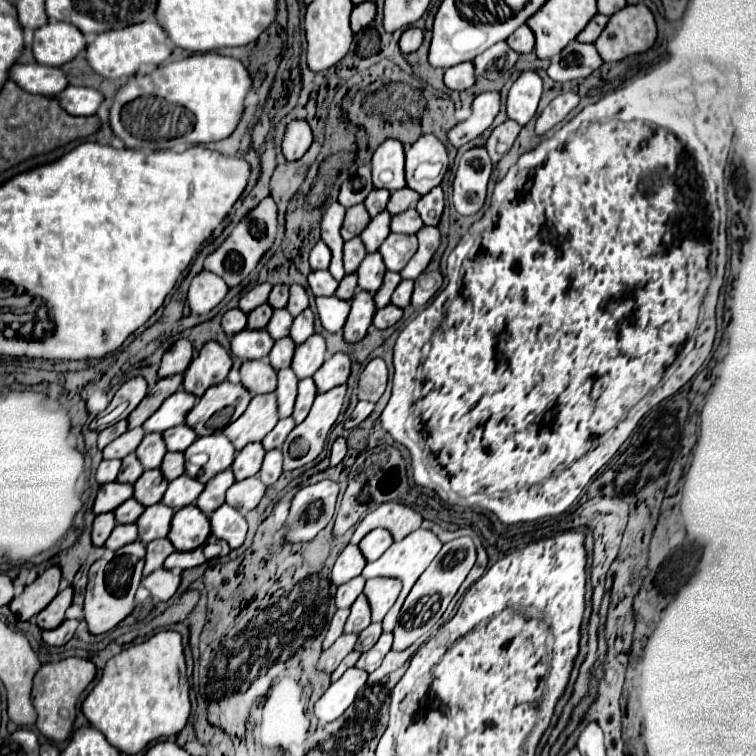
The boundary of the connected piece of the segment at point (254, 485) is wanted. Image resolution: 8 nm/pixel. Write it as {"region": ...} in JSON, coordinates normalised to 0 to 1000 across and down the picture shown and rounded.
{"region":[[[327,631],[321,636],[311,636],[300,649],[298,649],[298,663],[311,671],[319,679],[332,676],[340,671],[351,652],[351,642],[340,631]]]}

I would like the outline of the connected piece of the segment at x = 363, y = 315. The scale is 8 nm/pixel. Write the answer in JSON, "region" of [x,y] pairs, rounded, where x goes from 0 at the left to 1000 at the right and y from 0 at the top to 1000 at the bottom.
{"region":[[[472,385],[464,393],[464,411],[462,411],[462,419],[454,433],[454,448],[459,454],[470,454],[483,446],[488,425],[493,422],[493,409],[496,409],[496,403],[493,403],[491,388]]]}

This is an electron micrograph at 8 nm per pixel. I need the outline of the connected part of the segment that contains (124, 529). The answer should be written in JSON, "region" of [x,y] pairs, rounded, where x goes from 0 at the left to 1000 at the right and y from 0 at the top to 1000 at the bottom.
{"region":[[[171,692],[171,694],[155,694],[147,702],[147,708],[144,708],[144,713],[139,716],[136,724],[149,729],[149,726],[157,726],[157,724],[173,718],[173,716],[181,716],[181,697],[176,692]]]}

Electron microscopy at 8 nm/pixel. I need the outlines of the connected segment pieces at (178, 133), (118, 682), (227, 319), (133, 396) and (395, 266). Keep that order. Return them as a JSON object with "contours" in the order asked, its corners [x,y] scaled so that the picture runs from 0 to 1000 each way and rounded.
{"contours":[[[[261,70],[247,78],[224,81],[205,89],[194,99],[176,99],[171,110],[157,115],[144,142],[144,168],[171,197],[216,200],[231,192],[261,192],[298,184],[313,165],[321,144],[321,131],[332,115],[332,102],[319,81],[292,75],[287,70]]],[[[210,835],[197,848],[171,853],[147,869],[134,898],[107,930],[115,954],[160,996],[184,996],[202,978],[237,970],[250,948],[250,935],[250,901],[234,835]]],[[[303,409],[295,419],[292,419],[292,433],[298,435],[300,443],[316,440],[324,435],[324,414],[319,409]]],[[[173,499],[173,501],[168,501],[157,515],[155,515],[155,520],[149,522],[149,528],[147,528],[147,533],[142,536],[142,544],[149,544],[157,533],[163,533],[163,530],[171,530],[173,533],[173,541],[192,525],[192,520],[194,520],[194,507],[192,507],[192,501],[189,499]]],[[[517,308],[501,327],[507,348],[515,358],[530,358],[541,340],[552,332],[552,313],[549,311],[525,311]]]]}

